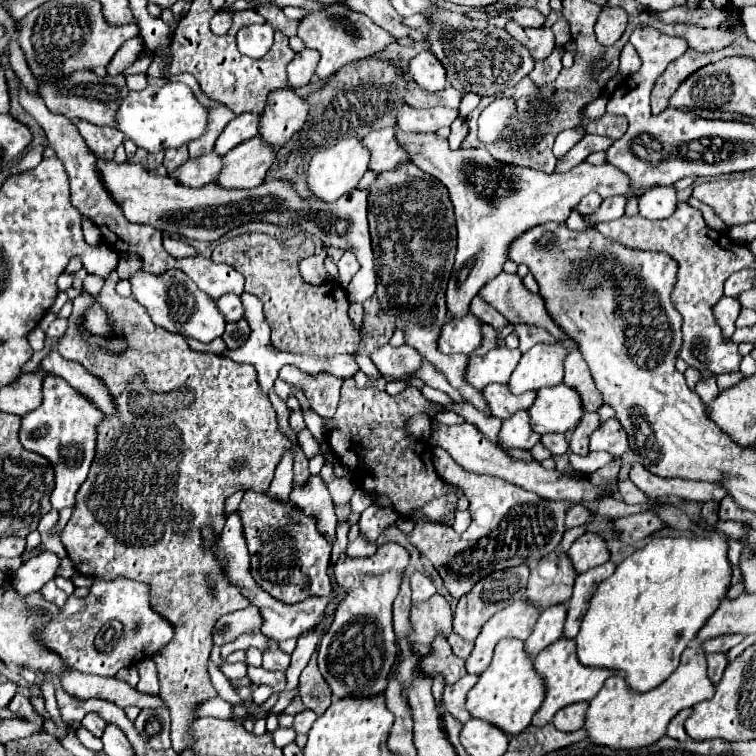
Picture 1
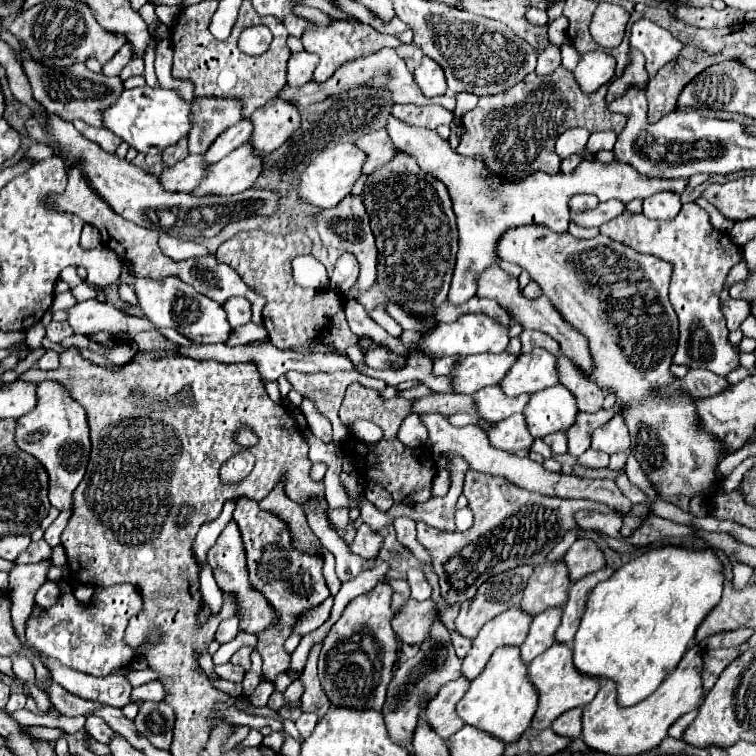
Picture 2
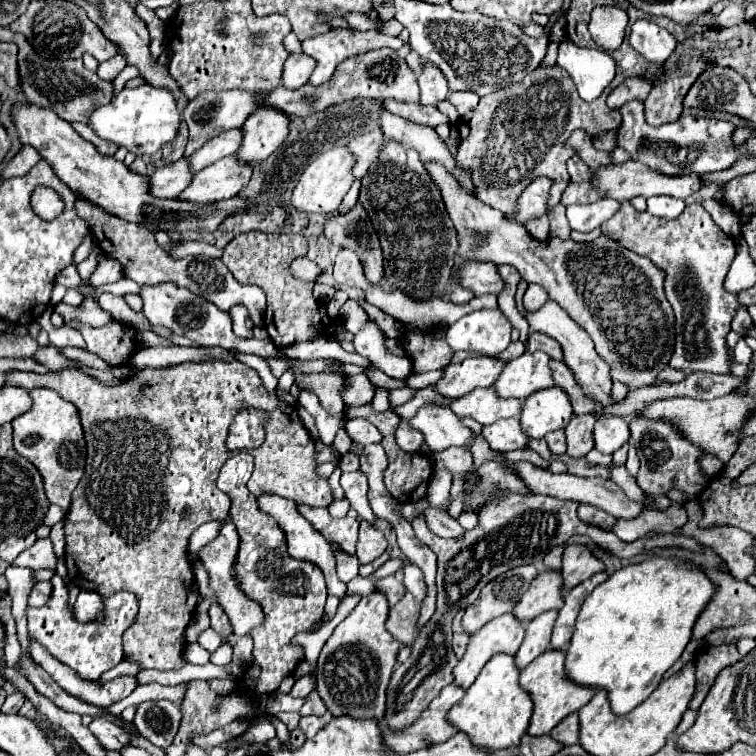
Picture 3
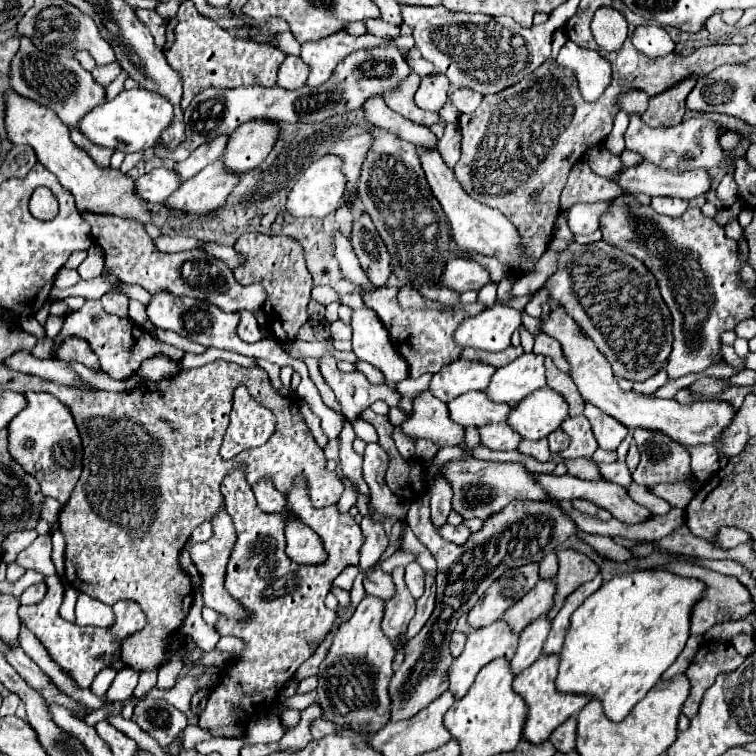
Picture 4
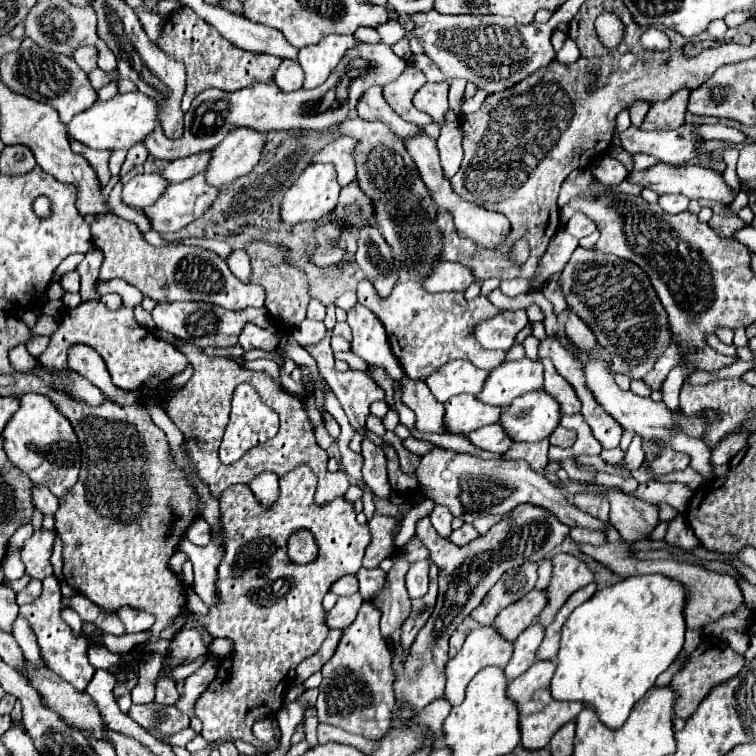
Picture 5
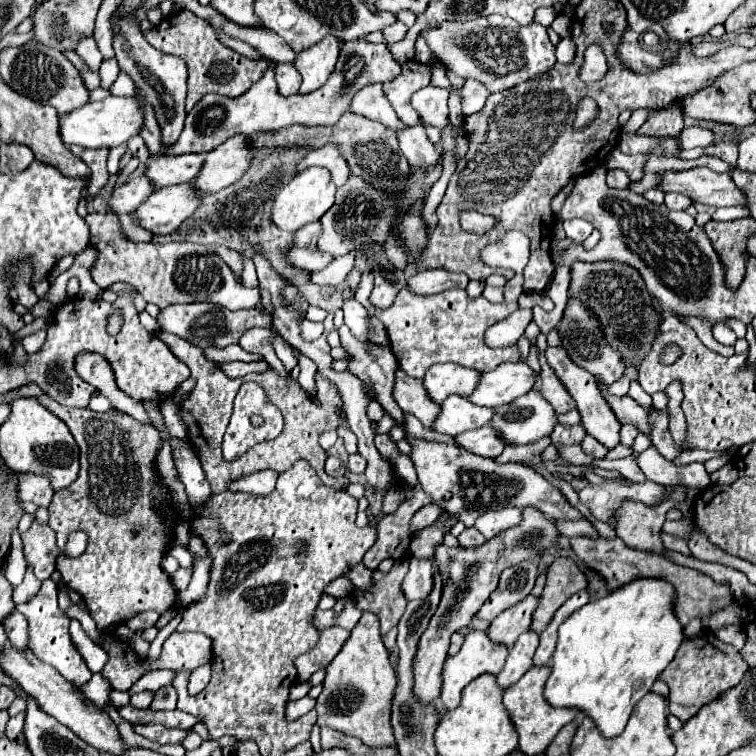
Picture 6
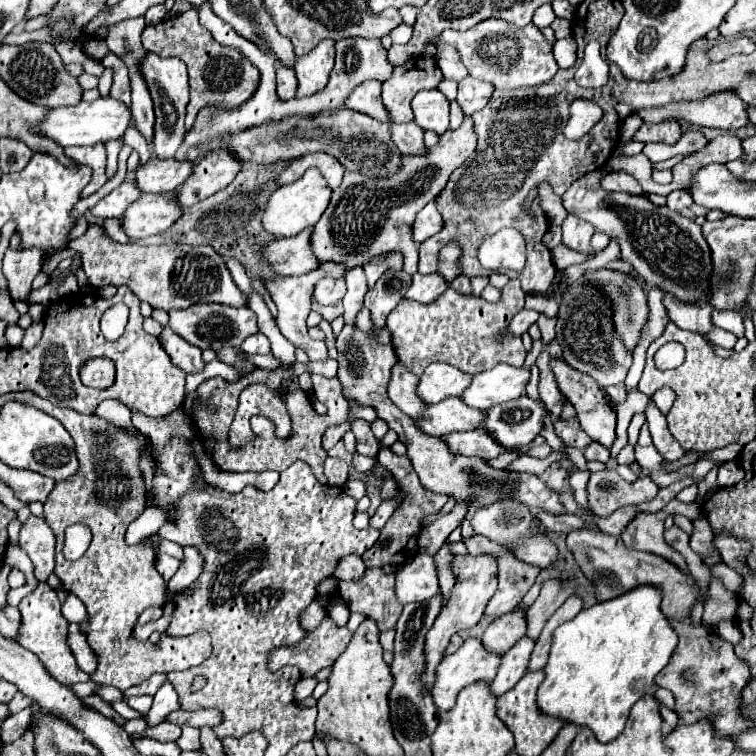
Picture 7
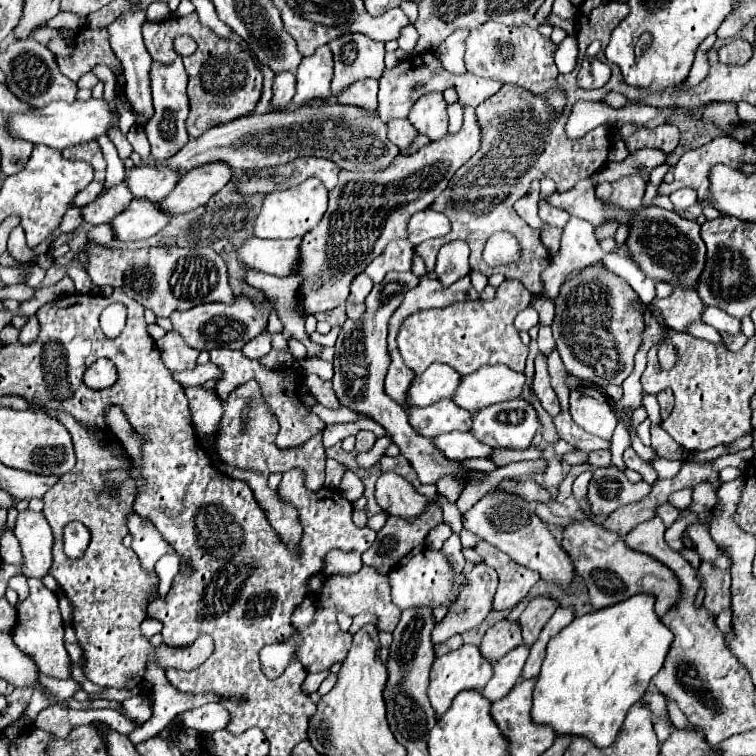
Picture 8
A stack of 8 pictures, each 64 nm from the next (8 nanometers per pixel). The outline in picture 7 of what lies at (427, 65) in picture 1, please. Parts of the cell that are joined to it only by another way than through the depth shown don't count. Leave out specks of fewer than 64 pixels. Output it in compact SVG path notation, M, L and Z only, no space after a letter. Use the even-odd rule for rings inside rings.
M440 90L418 92L412 100L412 112L422 130L432 130L438 136L448 130L448 100Z

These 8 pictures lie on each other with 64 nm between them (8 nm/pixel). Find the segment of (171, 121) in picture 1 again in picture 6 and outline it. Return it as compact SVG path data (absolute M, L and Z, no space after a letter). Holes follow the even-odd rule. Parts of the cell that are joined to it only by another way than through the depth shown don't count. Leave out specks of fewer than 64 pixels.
M108 96L100 102L88 102L82 108L76 108L68 114L58 116L60 138L66 146L78 144L82 148L114 148L128 142L132 136L140 134L142 128L142 110L134 98Z

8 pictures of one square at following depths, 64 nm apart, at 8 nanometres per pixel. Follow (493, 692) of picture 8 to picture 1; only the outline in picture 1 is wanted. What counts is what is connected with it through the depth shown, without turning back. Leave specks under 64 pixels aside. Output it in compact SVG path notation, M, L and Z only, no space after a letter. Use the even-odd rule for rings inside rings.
M556 604L540 612L532 634L524 642L524 650L528 652L528 656L536 656L538 652L542 652L546 646L560 638L560 628L564 626L564 612L566 612L564 604Z

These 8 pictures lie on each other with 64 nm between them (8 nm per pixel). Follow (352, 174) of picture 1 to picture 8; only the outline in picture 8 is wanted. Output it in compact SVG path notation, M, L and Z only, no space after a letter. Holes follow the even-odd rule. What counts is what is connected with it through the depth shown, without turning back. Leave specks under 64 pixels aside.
M306 180L300 186L276 190L264 196L262 208L254 218L254 236L256 238L296 238L310 232L320 218L324 216L328 206L328 190L320 184L320 180Z

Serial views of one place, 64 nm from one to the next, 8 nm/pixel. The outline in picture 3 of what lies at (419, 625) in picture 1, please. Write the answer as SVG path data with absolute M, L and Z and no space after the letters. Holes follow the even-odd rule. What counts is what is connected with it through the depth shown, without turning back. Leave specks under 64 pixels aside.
M406 592L398 604L390 606L388 632L402 644L412 644L412 640L418 636L418 630L414 628L418 614L420 614L420 602L416 602L414 596Z

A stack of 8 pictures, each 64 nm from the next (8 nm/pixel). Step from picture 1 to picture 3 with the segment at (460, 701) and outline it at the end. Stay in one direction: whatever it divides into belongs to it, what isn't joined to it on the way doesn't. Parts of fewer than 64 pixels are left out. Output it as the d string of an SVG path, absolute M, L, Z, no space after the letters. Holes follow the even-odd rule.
M456 684L446 686L430 702L430 706L418 716L414 724L410 724L404 730L386 728L382 732L384 744L396 754L408 754L408 752L416 752L416 750L446 742L456 734L456 728L452 728L446 722L446 714L462 696L464 696L464 690L456 688Z

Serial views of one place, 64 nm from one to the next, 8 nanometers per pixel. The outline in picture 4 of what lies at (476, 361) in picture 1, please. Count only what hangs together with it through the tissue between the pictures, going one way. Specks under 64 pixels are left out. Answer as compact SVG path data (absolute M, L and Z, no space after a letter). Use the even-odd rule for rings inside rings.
M466 358L454 360L446 364L438 374L432 376L430 392L442 402L448 402L470 390L482 392L494 370L496 368L490 364L482 364L482 362L474 362Z

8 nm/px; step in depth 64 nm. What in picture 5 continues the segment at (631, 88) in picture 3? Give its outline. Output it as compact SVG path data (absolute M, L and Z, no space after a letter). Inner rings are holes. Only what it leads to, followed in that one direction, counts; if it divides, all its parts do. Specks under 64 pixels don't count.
M640 102L640 104L634 104L634 106L630 108L632 126L640 126L640 124L642 124L642 120L644 120L644 116L646 116L648 108L650 108L650 104L644 104L644 102Z

